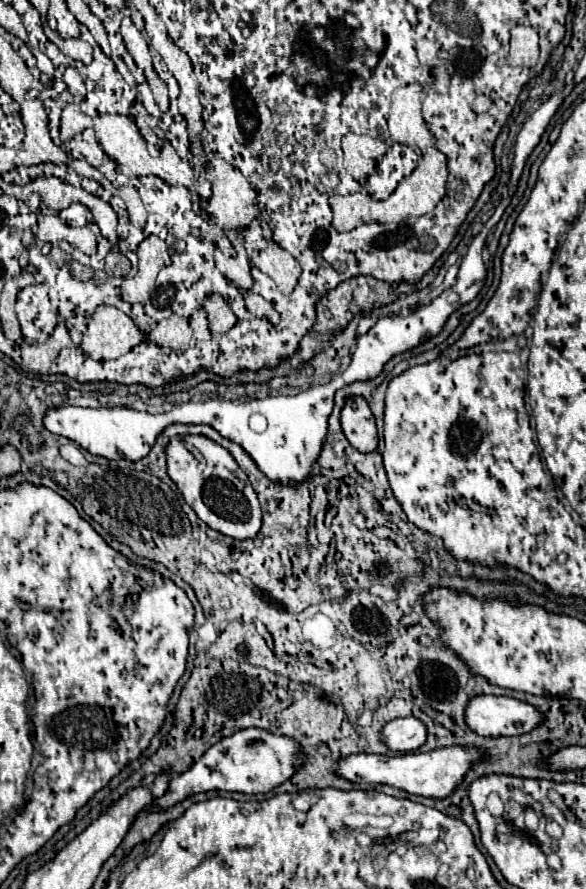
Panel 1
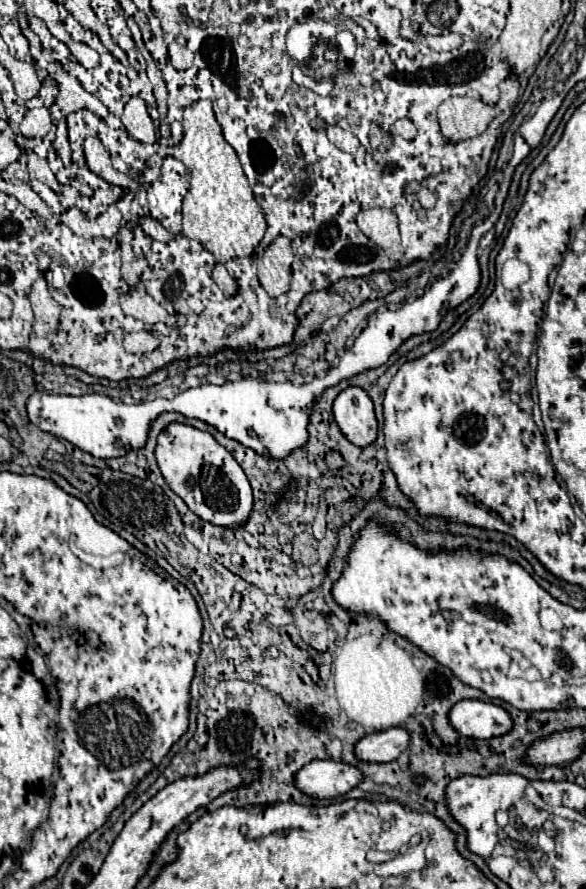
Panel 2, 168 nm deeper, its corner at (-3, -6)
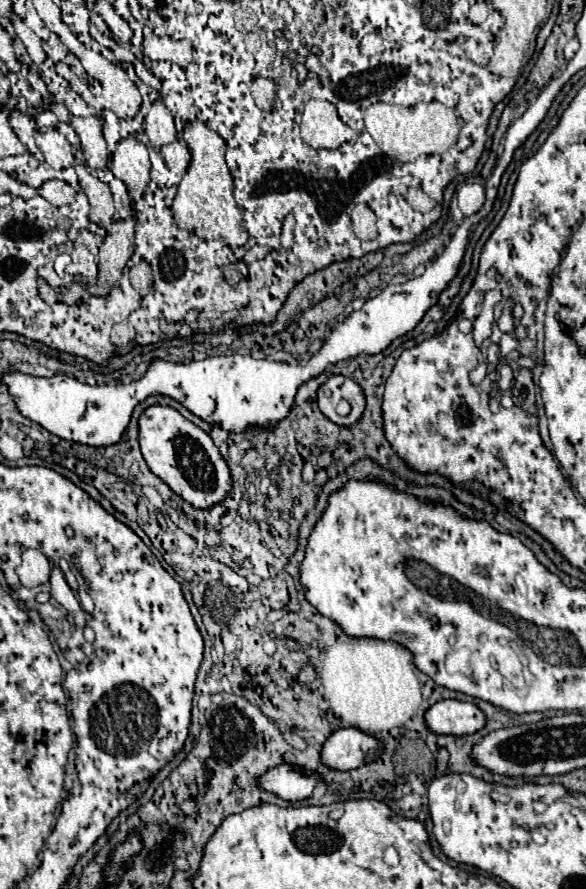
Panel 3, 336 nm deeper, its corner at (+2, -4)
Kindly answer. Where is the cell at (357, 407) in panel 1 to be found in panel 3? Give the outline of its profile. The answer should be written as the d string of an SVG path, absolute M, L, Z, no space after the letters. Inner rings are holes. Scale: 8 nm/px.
M332 375L318 389L318 407L336 425L350 427L352 423L356 423L362 417L364 407L366 407L362 387L356 381L352 381L350 377ZM340 399L346 399L352 405L352 413L346 417L340 417L334 413L334 407L338 405Z

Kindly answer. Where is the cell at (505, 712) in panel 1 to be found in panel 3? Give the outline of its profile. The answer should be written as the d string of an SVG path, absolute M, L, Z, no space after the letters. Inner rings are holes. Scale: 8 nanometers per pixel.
M442 699L434 703L424 715L426 727L436 735L470 735L484 727L484 713L464 701Z

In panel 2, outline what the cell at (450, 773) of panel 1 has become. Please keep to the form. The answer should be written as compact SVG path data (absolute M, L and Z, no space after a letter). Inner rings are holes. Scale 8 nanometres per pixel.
M311 761L295 775L297 787L317 799L333 799L361 783L361 771L343 761Z

